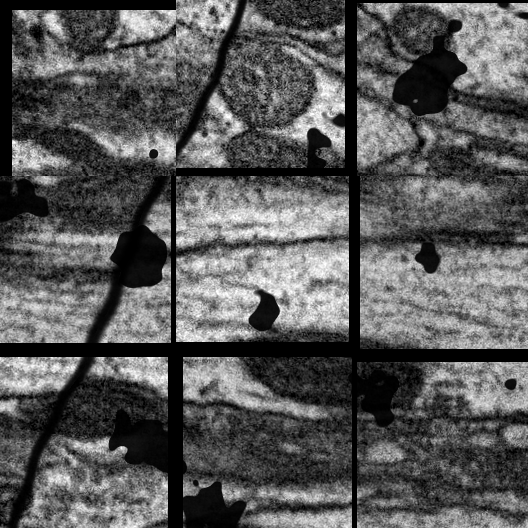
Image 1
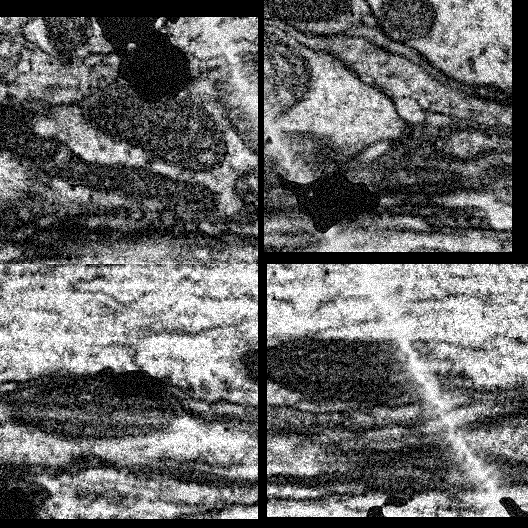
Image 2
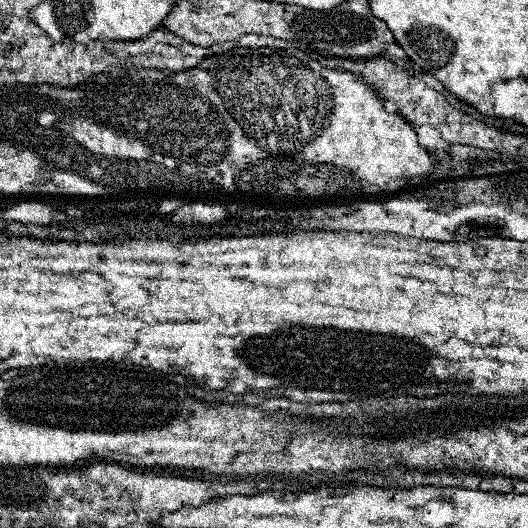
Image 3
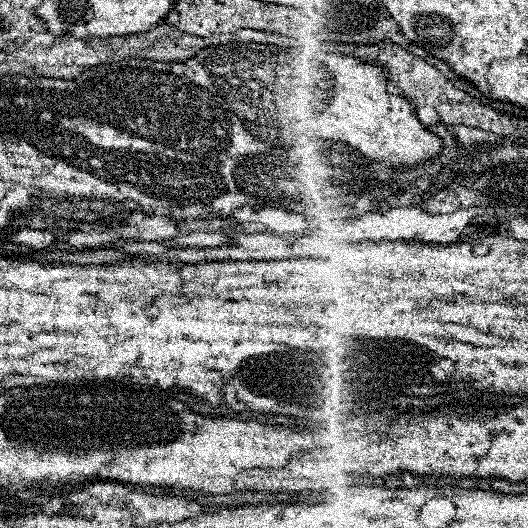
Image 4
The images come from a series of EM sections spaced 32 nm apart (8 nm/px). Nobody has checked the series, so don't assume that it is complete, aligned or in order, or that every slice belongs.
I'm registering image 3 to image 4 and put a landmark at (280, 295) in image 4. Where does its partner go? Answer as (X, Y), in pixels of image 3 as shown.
(280, 269)

